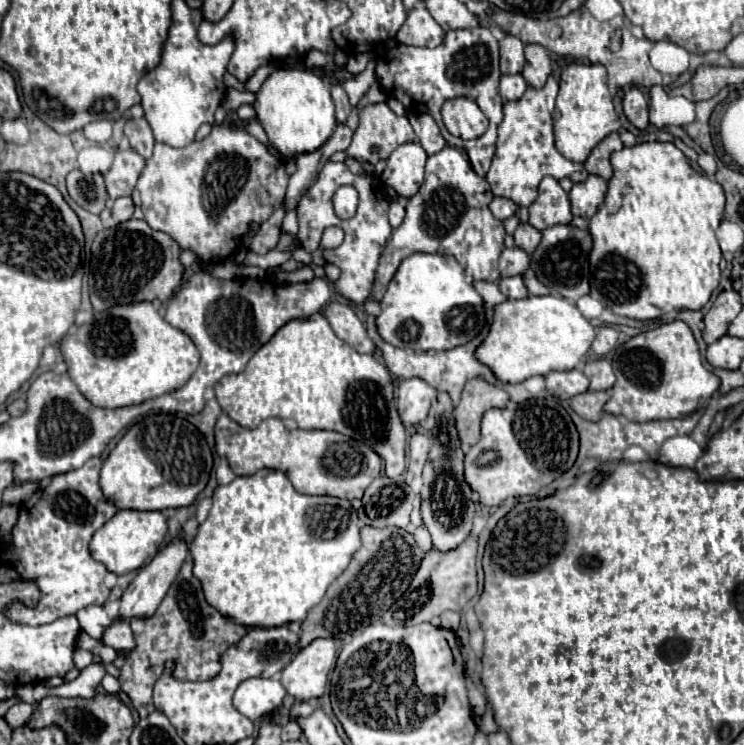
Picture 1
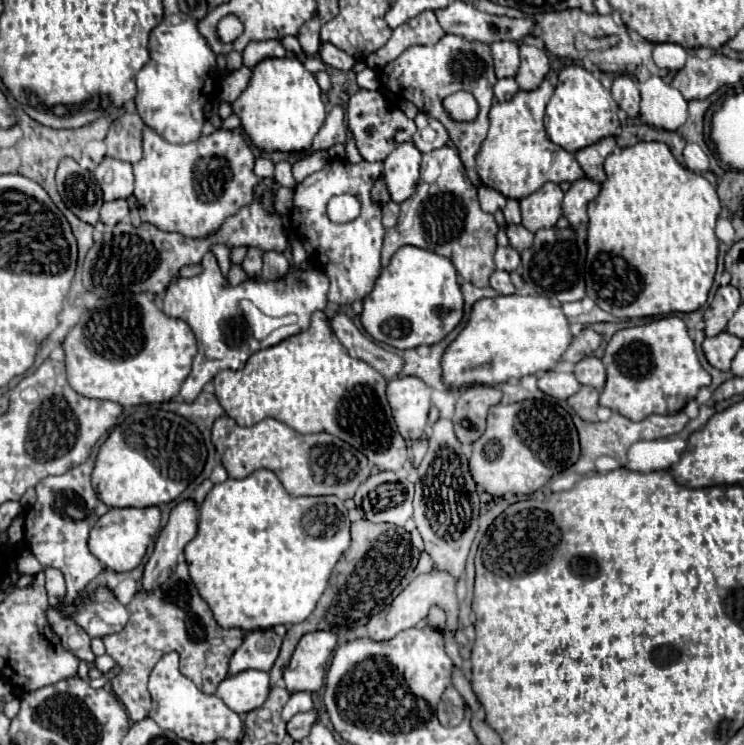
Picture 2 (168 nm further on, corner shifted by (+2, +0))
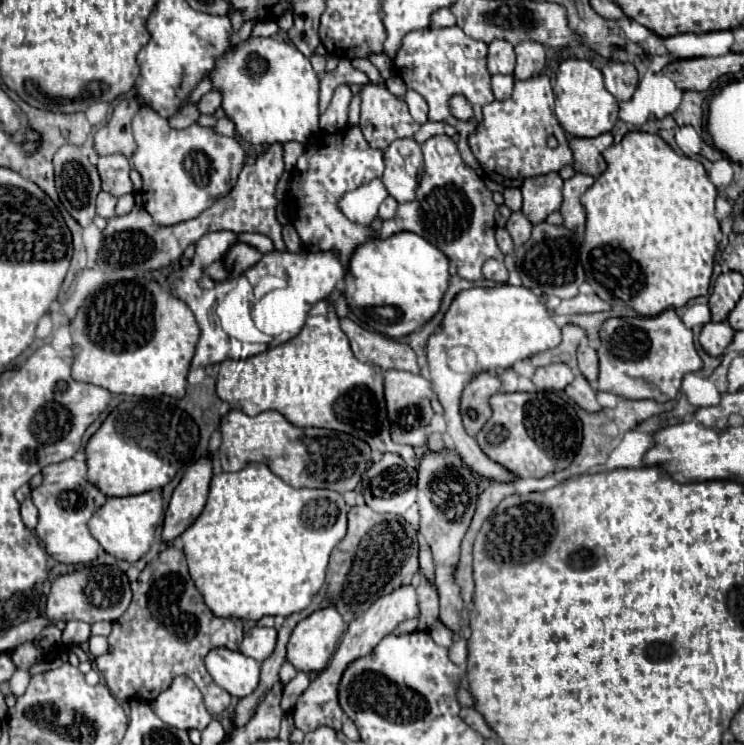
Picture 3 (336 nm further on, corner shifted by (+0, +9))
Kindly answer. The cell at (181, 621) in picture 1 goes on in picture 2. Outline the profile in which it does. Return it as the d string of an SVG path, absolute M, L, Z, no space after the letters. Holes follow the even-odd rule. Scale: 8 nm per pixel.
M181 560L171 578L153 592L139 592L127 606L129 622L127 626L111 636L105 636L107 654L121 666L121 674L111 680L113 692L125 704L127 714L133 722L145 720L151 708L151 696L147 692L147 680L157 664L157 660L177 650L181 654L183 676L193 680L199 690L213 694L221 680L229 674L229 658L243 642L243 630L239 628L221 628L211 614L207 602L199 596L187 562Z

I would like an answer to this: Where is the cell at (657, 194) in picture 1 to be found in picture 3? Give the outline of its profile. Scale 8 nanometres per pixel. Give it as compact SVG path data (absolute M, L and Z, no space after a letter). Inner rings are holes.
M643 131L627 133L621 143L603 151L603 159L607 169L583 195L587 213L583 269L593 291L607 303L631 307L647 317L707 295L721 229L715 217L717 189L703 165L683 153L675 153L659 135Z

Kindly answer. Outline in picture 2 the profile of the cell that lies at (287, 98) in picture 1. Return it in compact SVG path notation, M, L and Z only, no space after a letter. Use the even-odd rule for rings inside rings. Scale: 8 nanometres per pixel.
M267 58L253 68L249 86L233 102L233 112L241 118L241 126L253 144L265 152L299 152L307 150L321 130L327 110L315 76L305 70L299 58Z

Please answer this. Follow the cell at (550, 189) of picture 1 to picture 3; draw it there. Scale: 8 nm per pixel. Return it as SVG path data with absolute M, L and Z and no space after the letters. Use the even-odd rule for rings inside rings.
M547 173L531 177L521 185L523 193L523 215L531 223L541 223L545 217L561 207L563 179L559 173Z

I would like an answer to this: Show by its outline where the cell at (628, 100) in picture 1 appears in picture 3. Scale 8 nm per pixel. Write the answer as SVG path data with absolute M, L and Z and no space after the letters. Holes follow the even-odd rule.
M609 61L601 69L605 77L605 87L607 91L617 99L617 101L629 101L631 95L637 89L639 77L637 69L631 63L621 63L621 61Z

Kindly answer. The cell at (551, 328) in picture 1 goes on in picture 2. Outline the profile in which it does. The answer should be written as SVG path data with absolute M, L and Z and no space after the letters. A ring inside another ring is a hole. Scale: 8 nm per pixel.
M521 294L483 298L475 302L467 326L449 344L441 360L443 380L451 388L461 388L469 384L503 384L513 378L519 380L545 372L555 368L573 338L567 316L547 298Z

